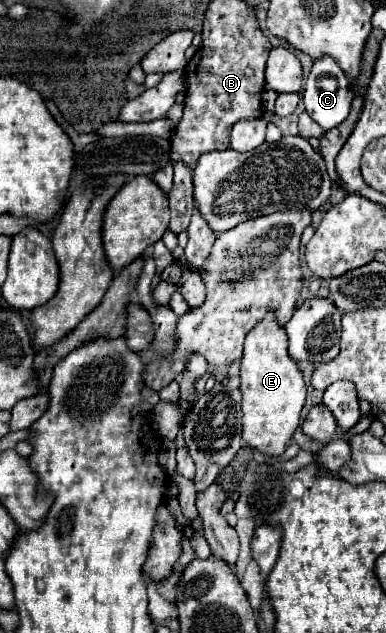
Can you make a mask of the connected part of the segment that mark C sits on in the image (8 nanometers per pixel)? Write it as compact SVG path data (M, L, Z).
M316 59L302 95L308 115L324 131L330 131L348 117L352 97L350 79L340 67L332 59Z

